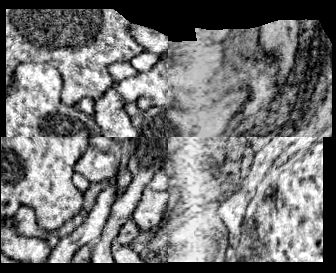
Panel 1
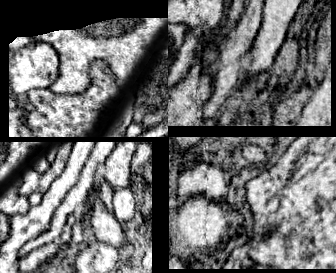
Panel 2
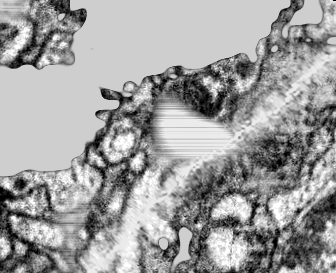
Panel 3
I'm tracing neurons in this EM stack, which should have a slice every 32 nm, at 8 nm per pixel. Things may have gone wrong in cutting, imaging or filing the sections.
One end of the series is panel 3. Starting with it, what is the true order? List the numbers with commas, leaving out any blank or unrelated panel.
3, 1, 2

